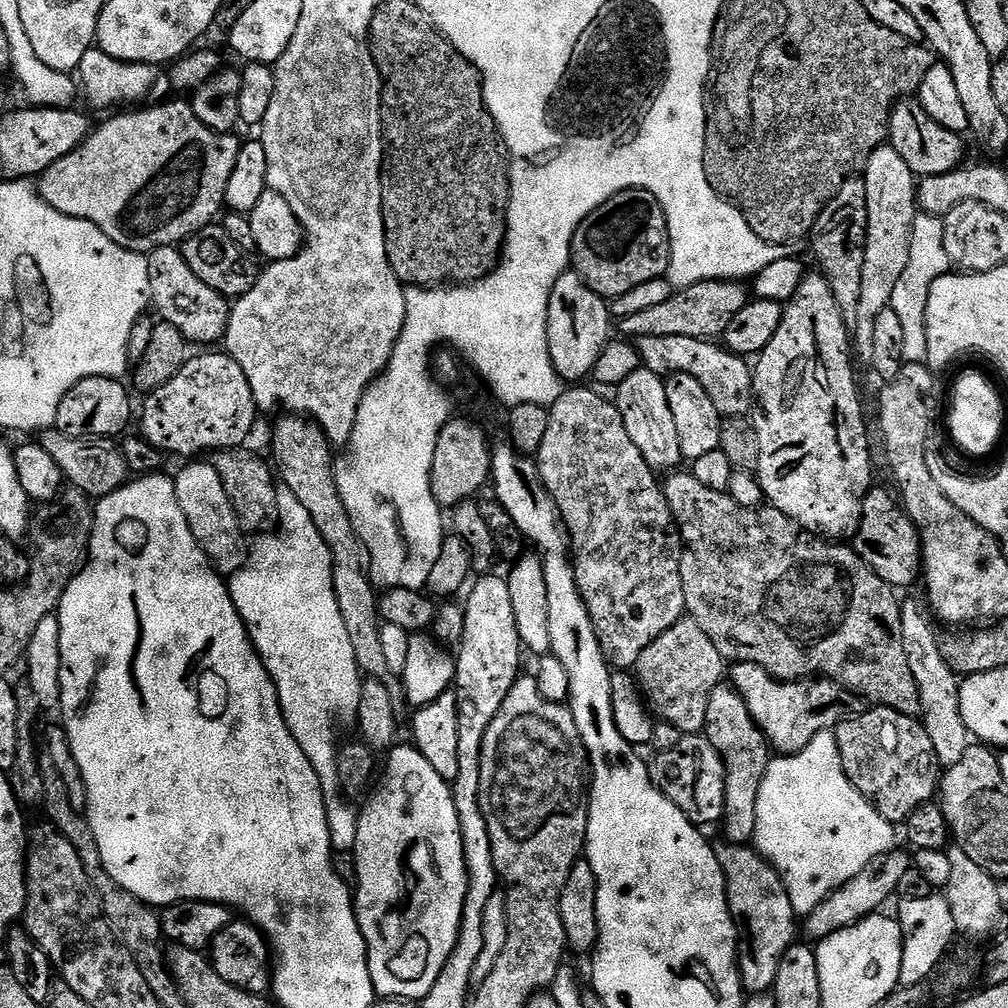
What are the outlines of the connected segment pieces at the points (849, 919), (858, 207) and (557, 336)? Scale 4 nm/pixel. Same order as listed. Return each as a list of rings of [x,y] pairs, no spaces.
[[[893,850],[887,856],[880,856],[869,868],[862,870],[862,874],[858,874],[850,882],[846,882],[838,891],[831,892],[803,921],[803,935],[805,932],[809,936],[805,936],[809,941],[819,942],[838,930],[848,928],[860,920],[865,920],[868,916],[879,913],[883,909],[880,907],[891,896],[897,895],[898,882],[902,882],[902,878],[910,875],[910,869],[913,867],[913,857],[900,851]]]
[[[855,176],[848,179],[838,194],[825,204],[822,214],[815,220],[808,235],[808,243],[810,242],[820,266],[820,274],[826,278],[830,290],[833,291],[835,302],[838,303],[843,320],[850,330],[857,326],[867,229],[866,184],[863,177]]]
[[[574,270],[564,272],[558,282],[554,282],[548,307],[548,345],[554,370],[561,381],[584,382],[591,377],[594,362],[598,362],[598,354],[602,354],[610,339],[608,320],[609,301],[598,295]]]

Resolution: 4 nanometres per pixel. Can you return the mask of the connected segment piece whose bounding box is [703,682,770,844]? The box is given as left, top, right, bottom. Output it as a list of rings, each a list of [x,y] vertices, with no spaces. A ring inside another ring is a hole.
[[[721,682],[714,690],[714,694],[710,694],[710,706],[706,706],[703,735],[708,737],[708,741],[724,763],[726,806],[722,821],[723,839],[729,844],[748,844],[758,822],[758,790],[768,769],[770,745],[762,730],[754,722],[746,702],[731,683]]]

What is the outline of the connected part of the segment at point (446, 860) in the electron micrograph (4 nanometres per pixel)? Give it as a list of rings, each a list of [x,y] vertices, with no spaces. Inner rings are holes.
[[[405,742],[404,745],[402,744],[403,743],[399,746],[393,747],[391,751],[387,753],[386,759],[388,759],[388,769],[384,772],[384,785],[382,785],[381,788],[369,798],[368,805],[366,805],[364,809],[362,807],[359,809],[356,817],[356,821],[358,822],[358,838],[356,839],[356,846],[354,849],[354,857],[356,856],[356,888],[354,884],[354,903],[356,905],[356,921],[362,930],[364,941],[366,942],[366,950],[368,951],[368,969],[370,970],[372,984],[376,988],[377,997],[419,1002],[424,999],[426,994],[430,994],[430,990],[434,986],[434,982],[438,982],[438,974],[442,974],[442,966],[446,966],[446,962],[450,958],[450,954],[456,945],[456,939],[460,933],[462,906],[464,905],[466,890],[468,889],[468,867],[466,866],[466,858],[464,857],[464,851],[462,850],[462,830],[458,826],[458,810],[454,810],[454,798],[452,797],[452,790],[449,781],[444,780],[442,778],[442,774],[438,774],[438,770],[434,770],[434,766],[430,766],[430,762],[426,762],[426,758],[422,758],[422,754],[415,746],[408,742]]]

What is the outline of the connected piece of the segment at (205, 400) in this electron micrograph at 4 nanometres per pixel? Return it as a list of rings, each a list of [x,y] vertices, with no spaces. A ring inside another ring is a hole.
[[[216,350],[205,351],[205,356],[193,355],[164,388],[147,393],[144,413],[138,416],[139,431],[169,457],[196,458],[199,452],[211,454],[239,448],[256,424],[258,409],[242,366],[223,351],[212,351]]]

